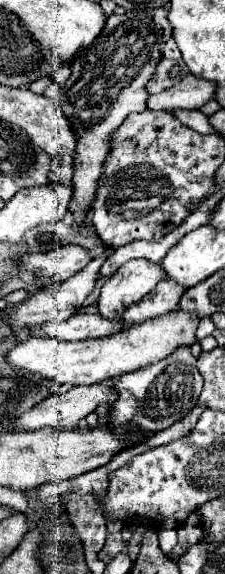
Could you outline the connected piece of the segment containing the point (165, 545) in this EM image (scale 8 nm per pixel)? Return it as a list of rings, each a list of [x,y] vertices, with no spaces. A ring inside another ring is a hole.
[[[159,529],[158,542],[162,552],[168,554],[176,544],[176,532],[172,529]]]

